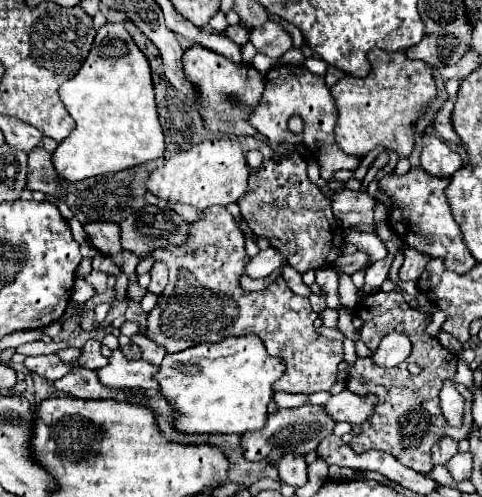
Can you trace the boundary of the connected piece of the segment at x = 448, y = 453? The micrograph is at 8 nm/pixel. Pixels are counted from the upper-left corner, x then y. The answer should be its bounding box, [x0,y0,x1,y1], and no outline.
[432,437,458,465]

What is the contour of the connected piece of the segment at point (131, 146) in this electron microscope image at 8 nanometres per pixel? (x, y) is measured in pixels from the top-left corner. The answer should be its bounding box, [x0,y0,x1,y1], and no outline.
[52,23,164,181]

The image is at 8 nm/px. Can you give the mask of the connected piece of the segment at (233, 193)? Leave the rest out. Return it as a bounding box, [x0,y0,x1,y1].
[146,139,248,209]

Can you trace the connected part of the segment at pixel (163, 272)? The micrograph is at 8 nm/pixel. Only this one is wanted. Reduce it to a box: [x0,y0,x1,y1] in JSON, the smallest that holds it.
[148,261,168,295]

